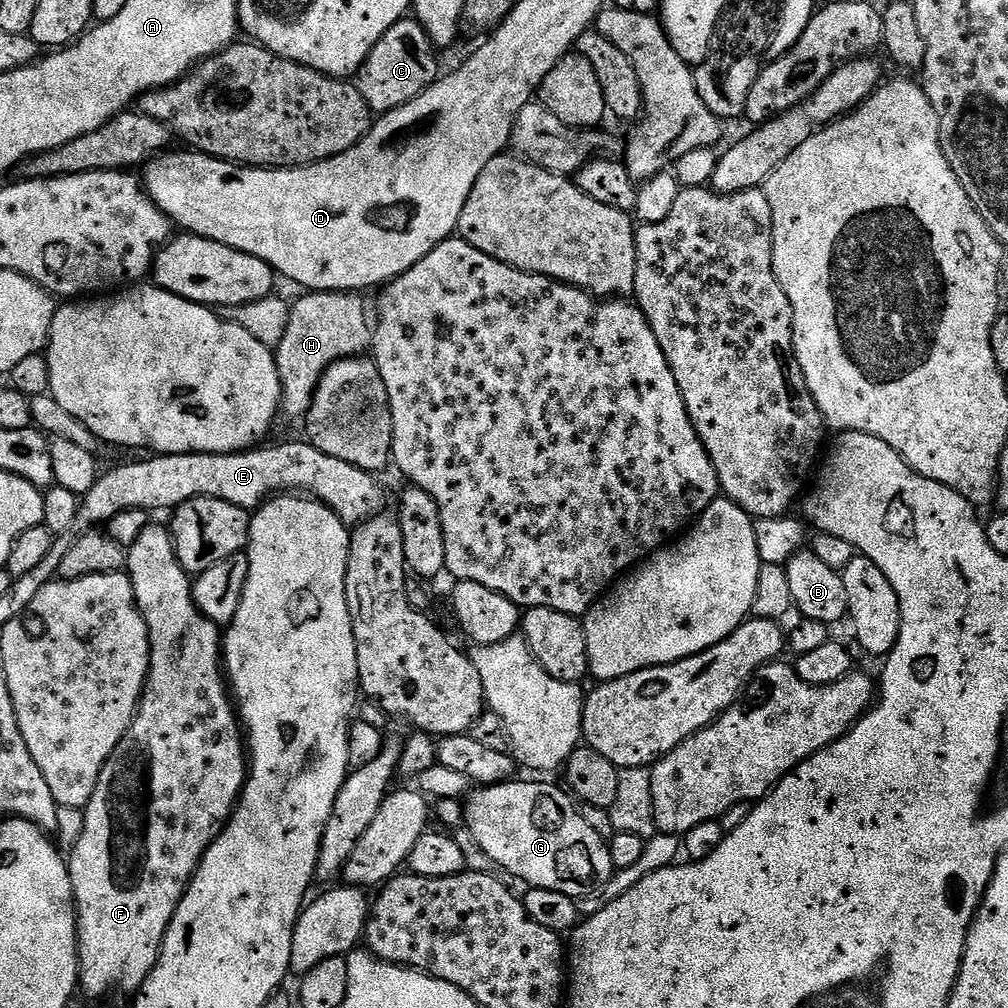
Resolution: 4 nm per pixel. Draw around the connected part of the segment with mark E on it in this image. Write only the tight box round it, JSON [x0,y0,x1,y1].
[75,439,380,530]

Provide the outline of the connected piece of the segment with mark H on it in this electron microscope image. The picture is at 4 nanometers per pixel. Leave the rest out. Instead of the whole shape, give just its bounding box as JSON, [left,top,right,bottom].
[274,291,374,418]

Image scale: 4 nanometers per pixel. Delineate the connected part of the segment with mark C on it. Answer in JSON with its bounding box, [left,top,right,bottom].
[355,18,441,114]

